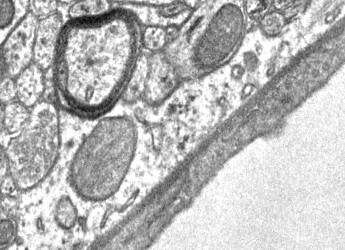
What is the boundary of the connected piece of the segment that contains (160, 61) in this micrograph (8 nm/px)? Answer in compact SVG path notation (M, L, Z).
M163 51L149 54L149 75L143 99L150 104L165 100L178 86L180 80Z

